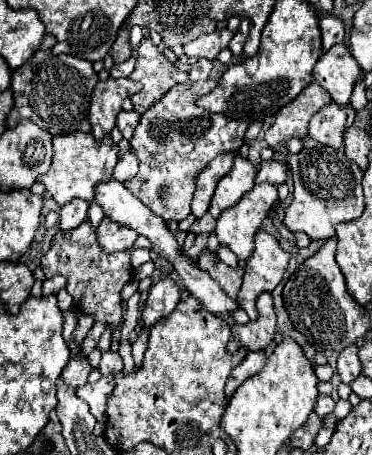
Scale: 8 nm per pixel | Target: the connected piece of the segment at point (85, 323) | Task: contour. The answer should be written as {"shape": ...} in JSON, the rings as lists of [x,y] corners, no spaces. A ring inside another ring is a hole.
{"shape":[[[78,313],[78,327],[76,327],[76,331],[74,331],[74,337],[76,337],[78,347],[82,345],[82,339],[84,339],[84,335],[90,331],[92,323],[94,323],[94,319],[92,319],[90,315],[82,315],[82,313]]]}

